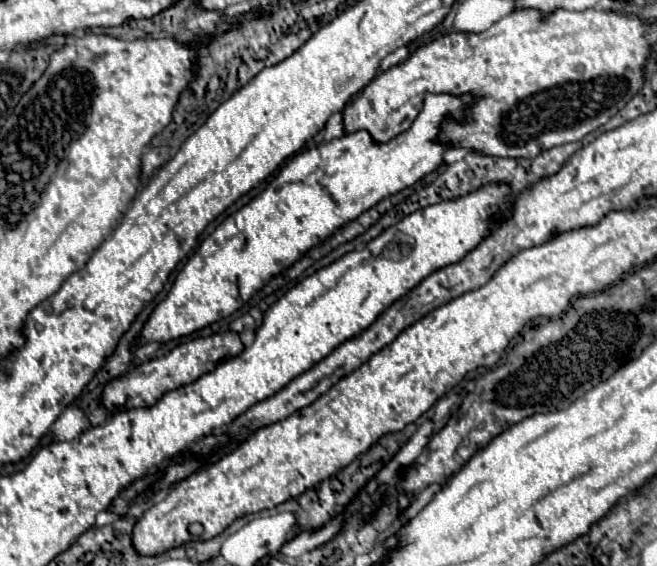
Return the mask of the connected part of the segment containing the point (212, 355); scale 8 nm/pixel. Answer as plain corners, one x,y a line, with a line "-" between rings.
225,331
225,333
215,333
209,337
197,337
187,343
177,345
171,353
167,353
161,359
153,359
147,363
137,365
127,377
119,377
107,383
103,391
103,403
111,413
123,411
123,409
133,409
133,407
149,407
159,399
165,391
171,387
181,387
185,383
193,383
207,371
211,371
219,361
237,357
243,351
243,343
239,339
239,333
235,331

